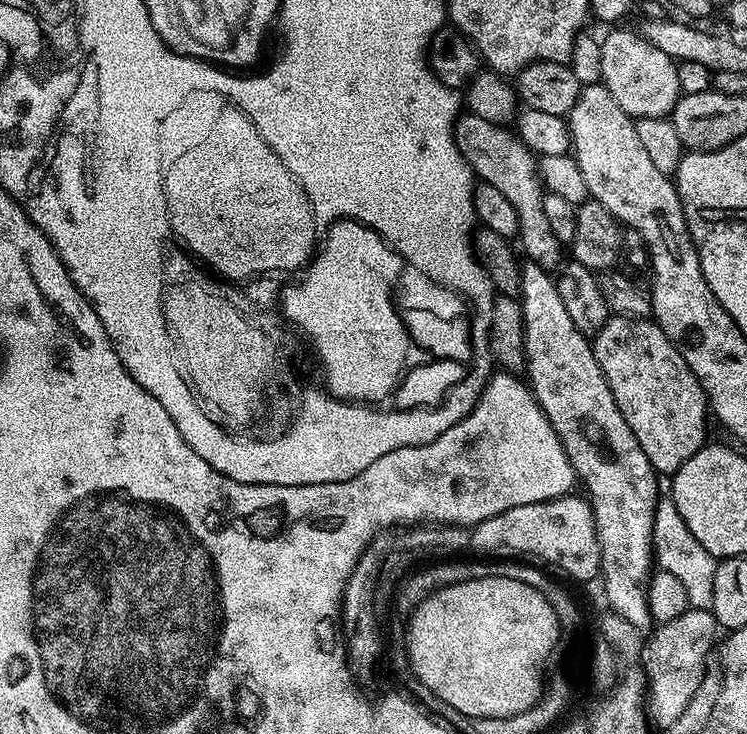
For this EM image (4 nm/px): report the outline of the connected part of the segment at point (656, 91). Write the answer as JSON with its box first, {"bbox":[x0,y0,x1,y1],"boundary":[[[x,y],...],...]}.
{"bbox":[598,27,682,118],"boundary":[[[613,27],[608,37],[599,41],[598,80],[633,118],[668,116],[682,93],[678,86],[677,61],[672,60],[658,46],[654,46],[635,31]]]}

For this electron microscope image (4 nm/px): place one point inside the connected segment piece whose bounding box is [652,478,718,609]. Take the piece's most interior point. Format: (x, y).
(676, 551)

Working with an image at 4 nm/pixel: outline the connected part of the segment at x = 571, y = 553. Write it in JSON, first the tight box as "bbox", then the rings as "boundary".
{"bbox":[470,494,600,580],"boundary":[[[576,494],[559,496],[557,500],[543,500],[537,504],[514,506],[514,510],[506,510],[484,520],[471,529],[470,544],[480,554],[496,554],[488,552],[496,552],[499,548],[505,548],[508,552],[521,552],[524,555],[521,557],[545,565],[553,564],[569,572],[576,580],[592,580],[600,576],[600,547],[592,506],[587,499],[579,500]]]}

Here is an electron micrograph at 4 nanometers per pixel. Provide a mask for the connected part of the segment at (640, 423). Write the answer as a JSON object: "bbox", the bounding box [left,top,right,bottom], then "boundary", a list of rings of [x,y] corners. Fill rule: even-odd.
{"bbox":[591,315,709,474],"boundary":[[[609,315],[608,321],[591,337],[592,353],[626,418],[626,426],[634,430],[642,454],[652,463],[657,474],[671,474],[703,448],[704,419],[709,419],[708,399],[694,378],[694,370],[686,366],[686,358],[666,338],[651,319],[635,320]]]}

